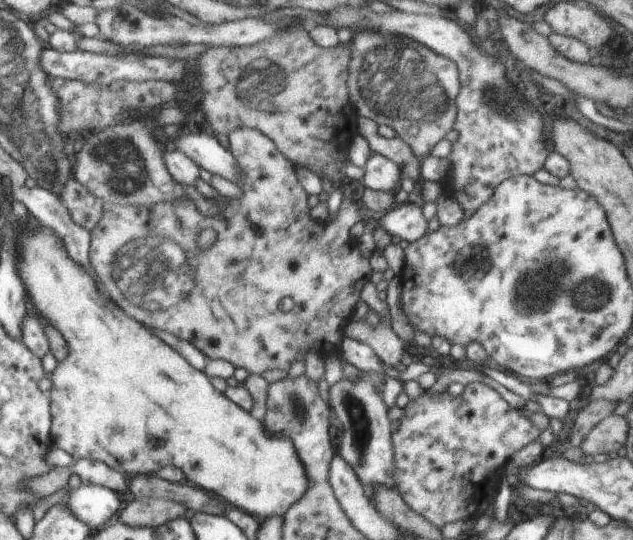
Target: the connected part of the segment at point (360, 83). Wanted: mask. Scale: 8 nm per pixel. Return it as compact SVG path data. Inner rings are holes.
M359 30L348 45L351 46L350 96L355 110L359 110L359 116L369 118L377 125L391 127L396 136L411 148L417 160L429 157L431 148L443 139L448 130L454 128L454 121L457 120L455 101L461 91L457 64L435 54L421 42L400 37L399 34L383 34L379 30Z

